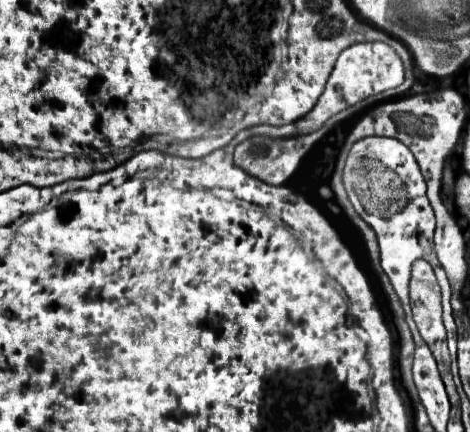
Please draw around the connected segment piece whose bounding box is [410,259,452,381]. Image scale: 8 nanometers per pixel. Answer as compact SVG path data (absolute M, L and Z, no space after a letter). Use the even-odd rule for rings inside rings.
M418 259L412 267L412 281L410 281L410 301L412 301L412 313L414 313L414 321L416 327L422 335L422 339L428 343L430 351L434 353L436 361L438 361L438 369L444 381L452 381L452 373L450 373L450 353L448 353L448 345L446 345L446 329L442 323L442 305L440 305L440 285L434 277L434 269L428 261Z

